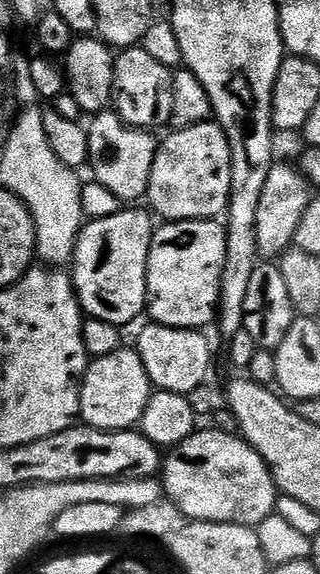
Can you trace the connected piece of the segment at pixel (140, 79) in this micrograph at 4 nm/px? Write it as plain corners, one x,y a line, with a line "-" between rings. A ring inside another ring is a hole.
142,47
124,49
115,60
114,64
114,88
112,90
113,106
116,113
131,126
139,129
157,130
159,126
167,126
170,123
173,112
173,79
174,73
170,67
158,64

